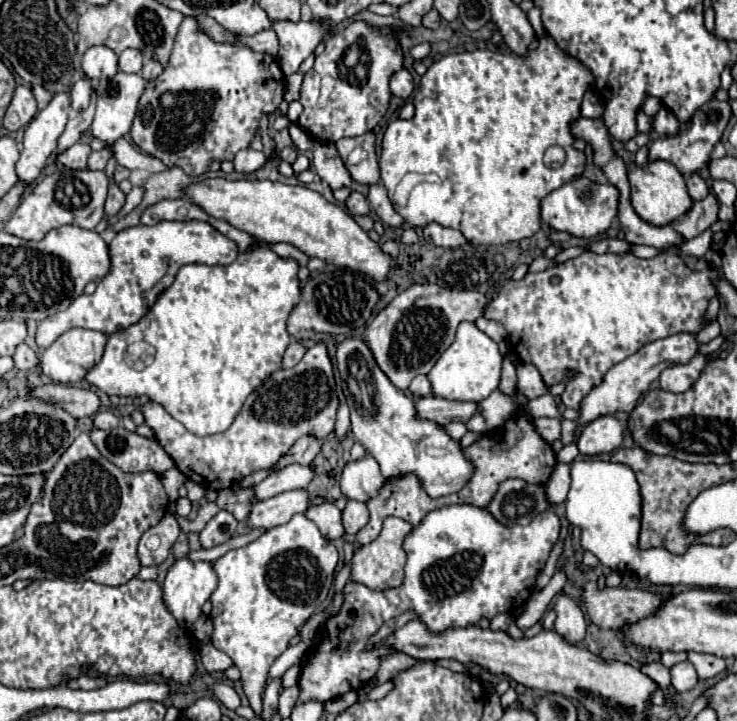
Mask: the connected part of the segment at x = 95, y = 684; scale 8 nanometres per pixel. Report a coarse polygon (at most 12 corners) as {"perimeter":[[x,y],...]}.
{"perimeter":[[84,673],[67,681],[71,689],[93,690],[104,687],[104,677]]}

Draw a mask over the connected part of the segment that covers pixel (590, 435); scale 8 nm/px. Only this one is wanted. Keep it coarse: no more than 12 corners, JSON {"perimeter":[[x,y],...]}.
{"perimeter":[[605,415],[583,427],[581,455],[615,451],[623,441],[621,421]]}

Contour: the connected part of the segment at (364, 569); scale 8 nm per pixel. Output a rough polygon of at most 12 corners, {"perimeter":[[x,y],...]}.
{"perimeter":[[389,517],[373,543],[355,551],[351,581],[399,587],[413,527]]}

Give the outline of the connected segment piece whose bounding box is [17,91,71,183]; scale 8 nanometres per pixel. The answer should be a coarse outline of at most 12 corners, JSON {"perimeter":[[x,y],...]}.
{"perimeter":[[69,91],[27,125],[17,175],[31,183],[67,125]]}

